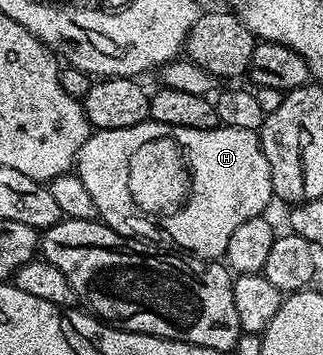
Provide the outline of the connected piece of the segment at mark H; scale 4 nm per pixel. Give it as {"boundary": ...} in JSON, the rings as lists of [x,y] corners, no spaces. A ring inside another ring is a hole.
{"boundary":[[[145,120],[134,124],[130,128],[118,128],[117,130],[96,130],[89,133],[86,144],[76,157],[74,173],[86,184],[86,192],[94,199],[99,221],[108,226],[114,232],[123,234],[126,238],[140,240],[156,240],[161,234],[164,238],[169,238],[173,247],[187,252],[189,255],[205,260],[220,260],[224,258],[226,248],[230,244],[230,236],[234,236],[234,231],[238,224],[242,224],[247,218],[259,218],[265,213],[268,201],[273,201],[272,177],[270,176],[270,164],[266,164],[266,156],[260,147],[260,135],[255,130],[246,128],[230,128],[229,126],[218,125],[213,130],[199,130],[198,128],[186,128],[185,126],[171,126],[170,124],[158,124],[151,120]]]}

